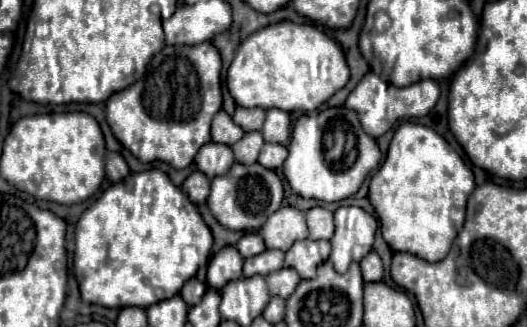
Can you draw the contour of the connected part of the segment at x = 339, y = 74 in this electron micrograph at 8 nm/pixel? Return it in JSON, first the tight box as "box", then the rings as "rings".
{"box":[226,22,350,112],"rings":[[[276,22],[248,36],[228,68],[226,84],[242,108],[280,108],[284,112],[312,112],[332,98],[350,78],[342,48],[310,24]]]}

